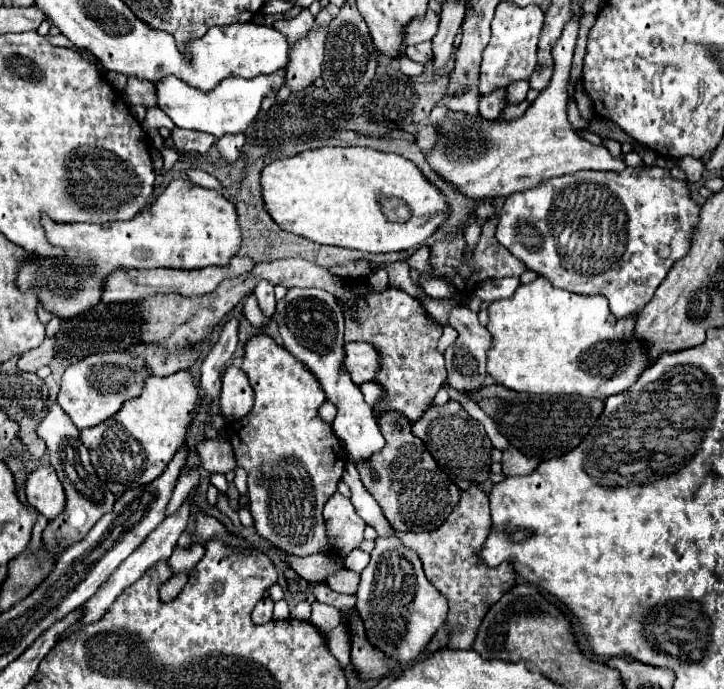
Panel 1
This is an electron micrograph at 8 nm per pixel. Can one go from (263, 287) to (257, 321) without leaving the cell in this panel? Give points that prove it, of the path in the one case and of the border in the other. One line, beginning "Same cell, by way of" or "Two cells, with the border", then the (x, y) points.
Two cells, with the border (253, 294), (257, 297), (260, 309), (264, 312), (264, 315), (267, 315), (267, 318), (270, 319)

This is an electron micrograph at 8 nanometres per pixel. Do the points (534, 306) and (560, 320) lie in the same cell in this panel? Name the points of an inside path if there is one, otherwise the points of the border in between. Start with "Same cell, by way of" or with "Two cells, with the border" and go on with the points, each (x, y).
Same cell, by way of (550, 324), (558, 330)

